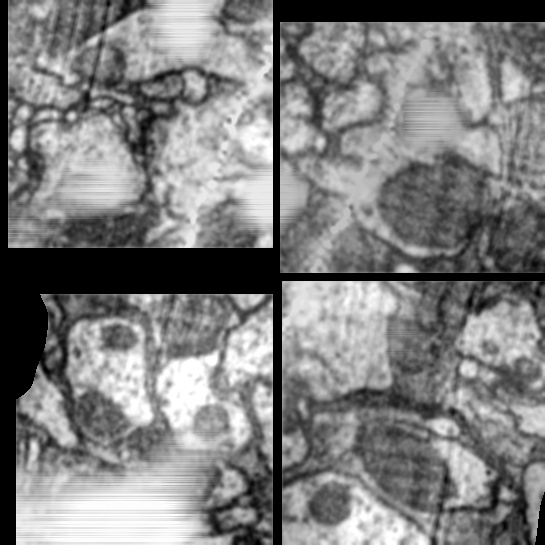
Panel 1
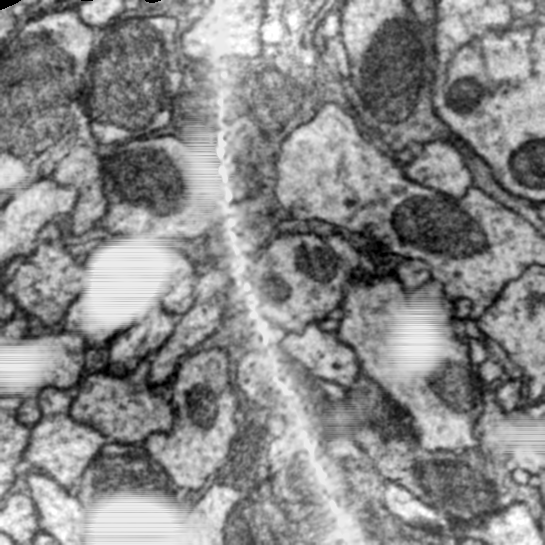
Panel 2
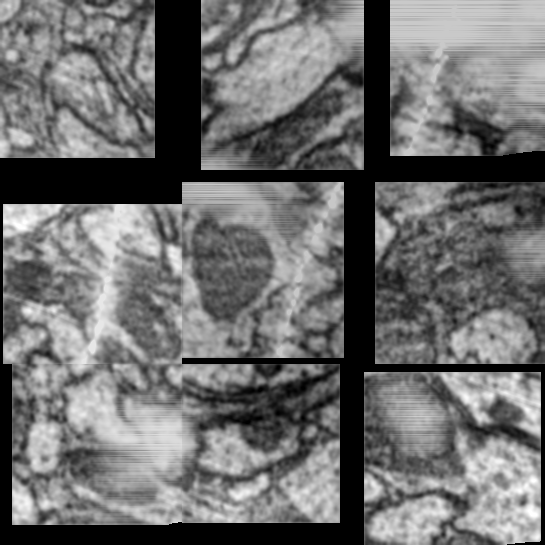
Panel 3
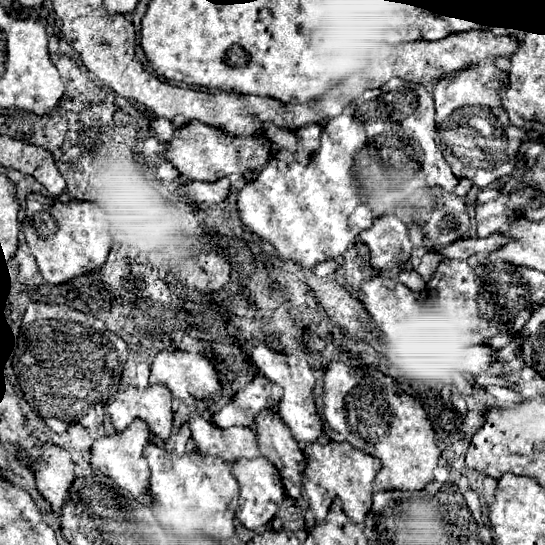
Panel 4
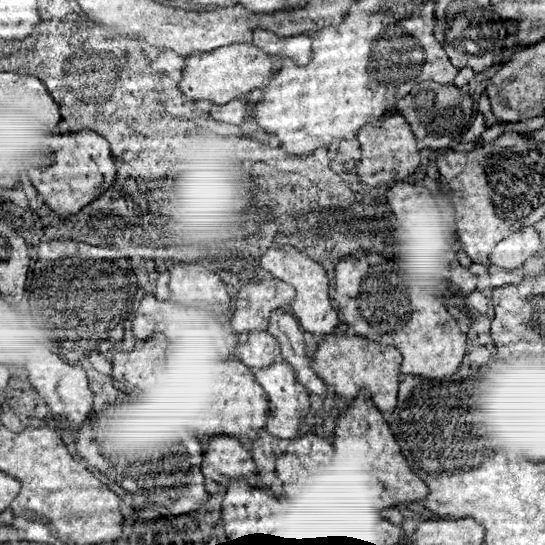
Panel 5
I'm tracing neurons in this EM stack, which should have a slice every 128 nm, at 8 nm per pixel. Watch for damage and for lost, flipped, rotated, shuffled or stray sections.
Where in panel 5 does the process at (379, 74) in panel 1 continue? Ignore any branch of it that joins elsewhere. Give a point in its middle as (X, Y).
(217, 397)

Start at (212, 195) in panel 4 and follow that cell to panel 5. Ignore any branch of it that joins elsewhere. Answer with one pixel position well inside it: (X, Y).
(234, 112)

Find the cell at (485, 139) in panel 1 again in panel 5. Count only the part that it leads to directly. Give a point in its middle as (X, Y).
(154, 316)

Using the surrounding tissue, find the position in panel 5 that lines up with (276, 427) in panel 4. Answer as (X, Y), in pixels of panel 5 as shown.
(299, 340)

